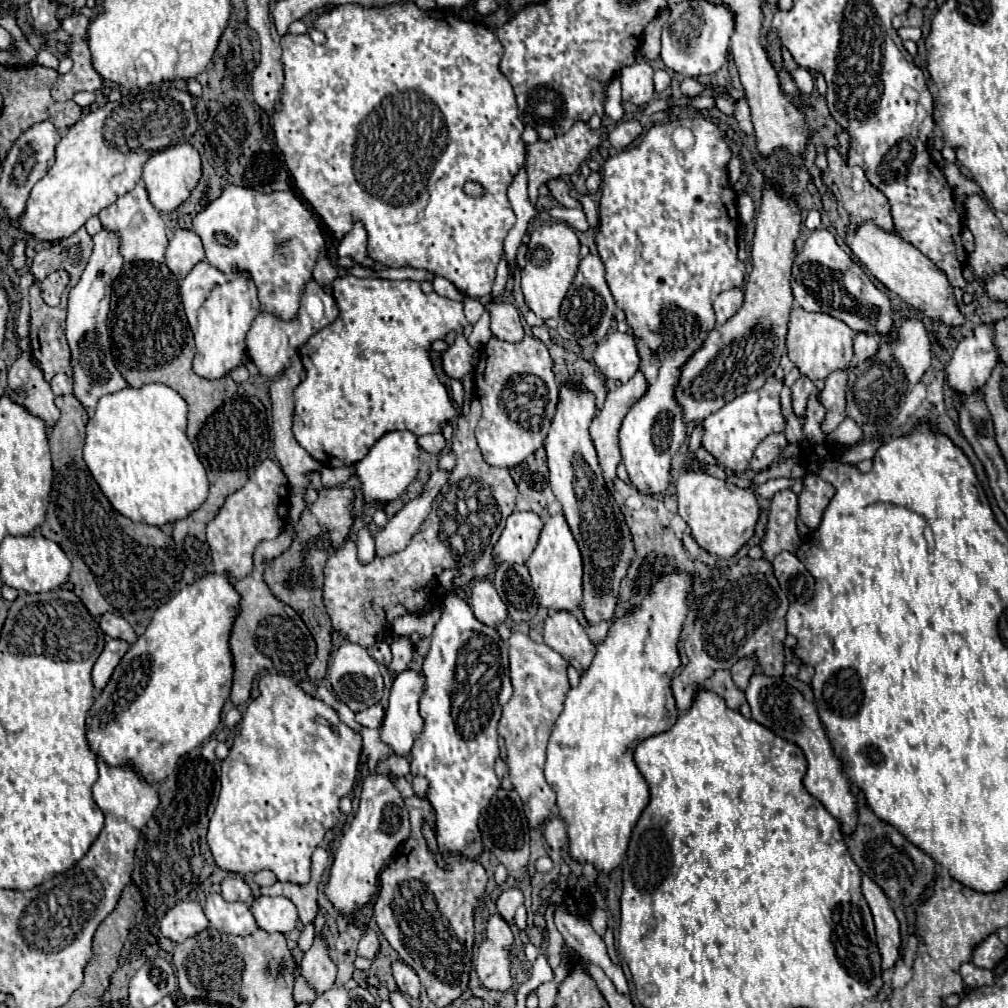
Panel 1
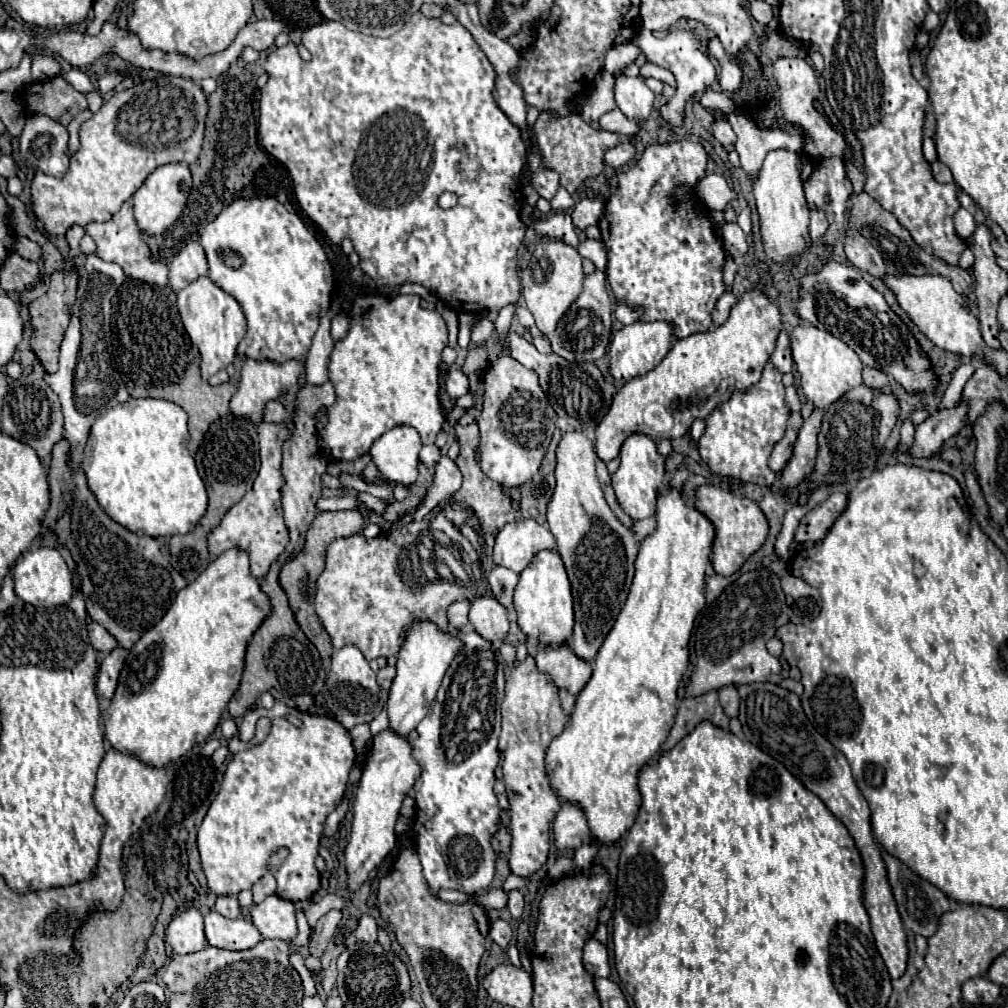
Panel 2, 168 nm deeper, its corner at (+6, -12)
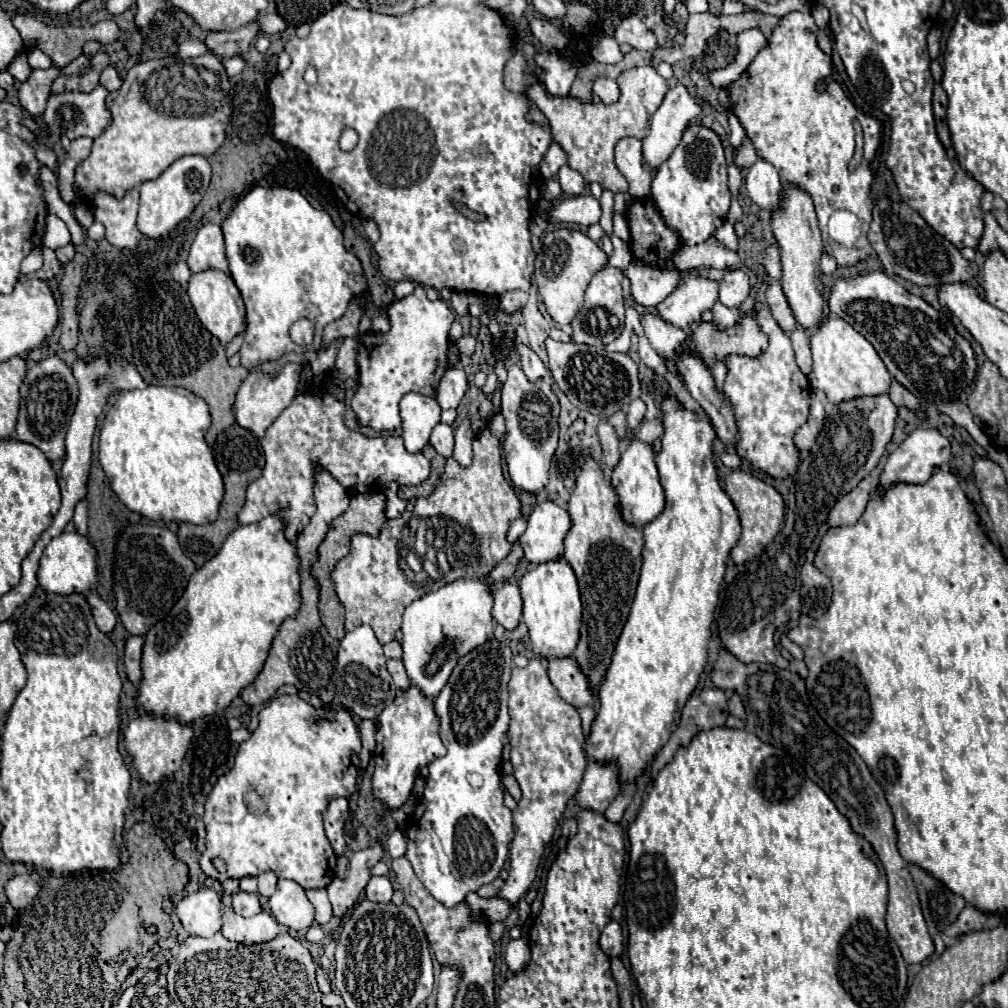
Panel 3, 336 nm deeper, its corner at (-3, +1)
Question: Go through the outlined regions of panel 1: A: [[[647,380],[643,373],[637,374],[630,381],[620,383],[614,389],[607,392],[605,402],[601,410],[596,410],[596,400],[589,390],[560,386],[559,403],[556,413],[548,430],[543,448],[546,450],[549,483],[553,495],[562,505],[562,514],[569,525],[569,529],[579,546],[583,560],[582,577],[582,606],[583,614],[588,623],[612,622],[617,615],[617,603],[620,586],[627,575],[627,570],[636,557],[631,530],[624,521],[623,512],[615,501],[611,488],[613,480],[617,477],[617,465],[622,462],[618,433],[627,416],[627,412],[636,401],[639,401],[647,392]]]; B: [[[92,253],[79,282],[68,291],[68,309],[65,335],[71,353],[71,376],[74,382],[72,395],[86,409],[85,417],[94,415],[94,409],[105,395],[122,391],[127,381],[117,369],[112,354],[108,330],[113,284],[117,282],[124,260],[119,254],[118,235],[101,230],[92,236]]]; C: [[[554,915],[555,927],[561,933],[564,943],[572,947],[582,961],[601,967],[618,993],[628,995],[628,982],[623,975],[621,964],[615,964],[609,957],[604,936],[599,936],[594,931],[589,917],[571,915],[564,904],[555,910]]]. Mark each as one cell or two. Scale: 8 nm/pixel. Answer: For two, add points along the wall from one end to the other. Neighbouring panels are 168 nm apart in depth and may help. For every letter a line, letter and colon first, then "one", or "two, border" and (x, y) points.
A: two, border (597, 411), (590, 422), (589, 435), (604, 481), (610, 489)
B: one
C: one

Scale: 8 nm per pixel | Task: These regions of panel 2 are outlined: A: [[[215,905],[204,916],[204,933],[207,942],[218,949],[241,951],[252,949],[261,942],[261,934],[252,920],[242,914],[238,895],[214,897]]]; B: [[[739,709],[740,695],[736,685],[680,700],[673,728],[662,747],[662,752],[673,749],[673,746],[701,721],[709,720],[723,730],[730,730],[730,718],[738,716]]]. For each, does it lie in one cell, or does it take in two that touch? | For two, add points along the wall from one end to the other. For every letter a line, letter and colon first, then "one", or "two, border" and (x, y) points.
A: two, border (212, 908), (229, 918), (242, 916)
B: two, border (718, 690), (719, 704), (730, 717)

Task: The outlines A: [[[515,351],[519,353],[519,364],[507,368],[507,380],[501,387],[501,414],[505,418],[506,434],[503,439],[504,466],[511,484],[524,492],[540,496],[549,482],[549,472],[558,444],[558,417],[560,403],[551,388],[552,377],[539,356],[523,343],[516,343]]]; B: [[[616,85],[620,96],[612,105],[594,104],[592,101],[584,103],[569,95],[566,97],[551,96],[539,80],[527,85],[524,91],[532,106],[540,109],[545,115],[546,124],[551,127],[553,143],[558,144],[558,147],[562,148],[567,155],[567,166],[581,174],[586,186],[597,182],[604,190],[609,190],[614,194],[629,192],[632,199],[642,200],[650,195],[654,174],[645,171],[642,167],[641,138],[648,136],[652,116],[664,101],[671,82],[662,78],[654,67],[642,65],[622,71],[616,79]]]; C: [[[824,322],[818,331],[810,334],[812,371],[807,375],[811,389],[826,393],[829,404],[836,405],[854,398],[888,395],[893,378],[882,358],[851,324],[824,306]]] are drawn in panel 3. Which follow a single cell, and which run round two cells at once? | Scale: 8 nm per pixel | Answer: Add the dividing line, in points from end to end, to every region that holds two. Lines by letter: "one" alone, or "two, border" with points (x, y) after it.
A: two, border (519, 363), (521, 371), (531, 382), (542, 379), (548, 374)
B: two, border (640, 139), (624, 136), (613, 148), (615, 167), (626, 180), (628, 191)
C: one

